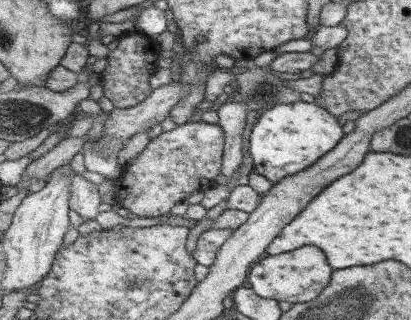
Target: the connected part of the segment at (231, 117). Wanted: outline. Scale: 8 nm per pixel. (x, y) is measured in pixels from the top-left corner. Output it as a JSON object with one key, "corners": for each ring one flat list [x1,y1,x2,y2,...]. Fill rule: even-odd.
{"corners":[[229,99,216,111,217,124,224,131,224,148,221,159,221,174,229,180,241,164,243,152,243,130,245,130,246,106,241,102]]}

